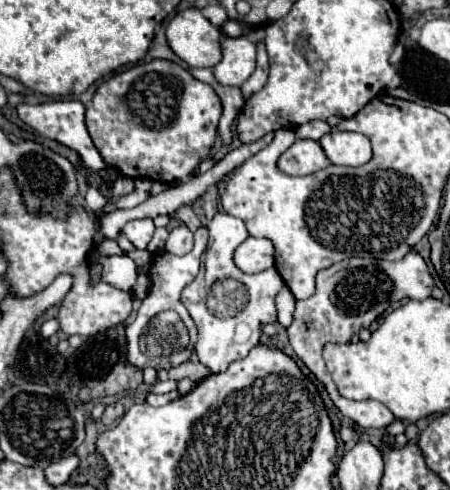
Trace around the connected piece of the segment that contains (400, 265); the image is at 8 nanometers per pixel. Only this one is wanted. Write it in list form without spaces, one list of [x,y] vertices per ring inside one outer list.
[[[410,250],[402,260],[388,262],[388,260],[376,260],[376,258],[348,258],[344,262],[338,262],[326,270],[320,270],[316,274],[316,292],[296,302],[294,322],[288,328],[290,344],[298,358],[310,368],[310,372],[326,386],[332,402],[336,408],[350,420],[354,420],[362,428],[386,428],[394,414],[376,400],[364,400],[354,402],[346,400],[338,394],[334,380],[330,378],[330,372],[326,370],[322,350],[328,342],[340,342],[346,344],[352,340],[354,334],[358,334],[360,328],[368,328],[390,304],[400,302],[402,298],[414,298],[414,300],[426,300],[434,288],[434,280],[428,272],[426,262],[422,256],[414,250]]]

